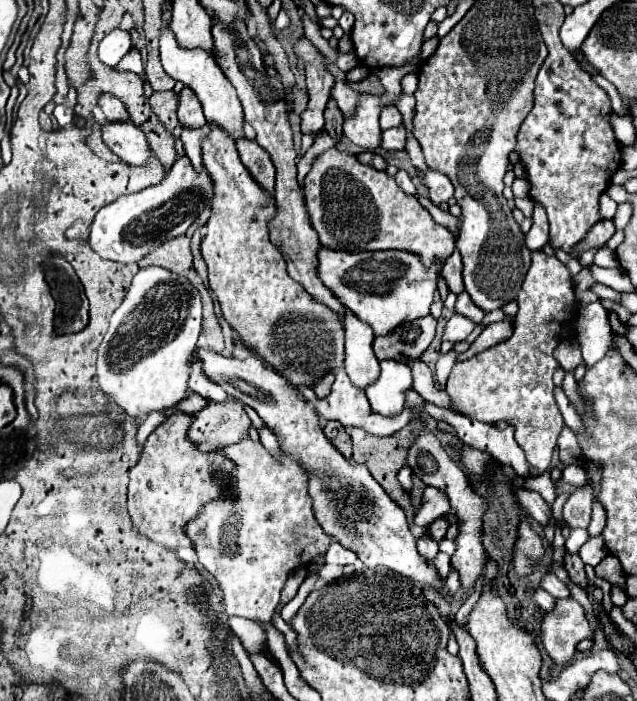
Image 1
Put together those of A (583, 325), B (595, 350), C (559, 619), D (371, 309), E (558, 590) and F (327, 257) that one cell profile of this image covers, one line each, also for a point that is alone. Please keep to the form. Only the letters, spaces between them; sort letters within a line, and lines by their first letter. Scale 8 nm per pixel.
A B
C
D F
E

